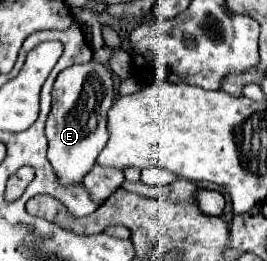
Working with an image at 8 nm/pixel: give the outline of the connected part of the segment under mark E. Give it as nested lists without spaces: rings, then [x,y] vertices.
[[[89,60],[65,68],[53,84],[53,106],[47,118],[45,136],[49,142],[47,160],[55,168],[61,184],[81,182],[83,176],[93,168],[99,152],[105,148],[109,138],[107,112],[115,100],[113,74],[99,62]]]

